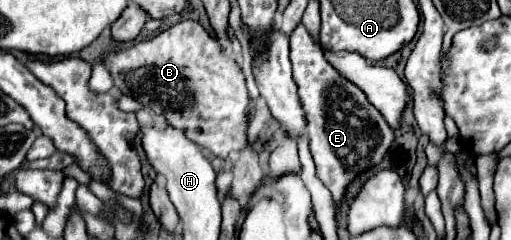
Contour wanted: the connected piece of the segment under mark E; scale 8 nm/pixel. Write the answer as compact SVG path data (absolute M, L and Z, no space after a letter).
M298 24L290 34L290 60L308 118L308 138L318 178L332 192L336 206L340 206L346 200L348 186L354 178L378 166L384 154L388 154L394 132L384 122L382 114L368 102L366 94L326 62L322 48L318 48L302 24Z

